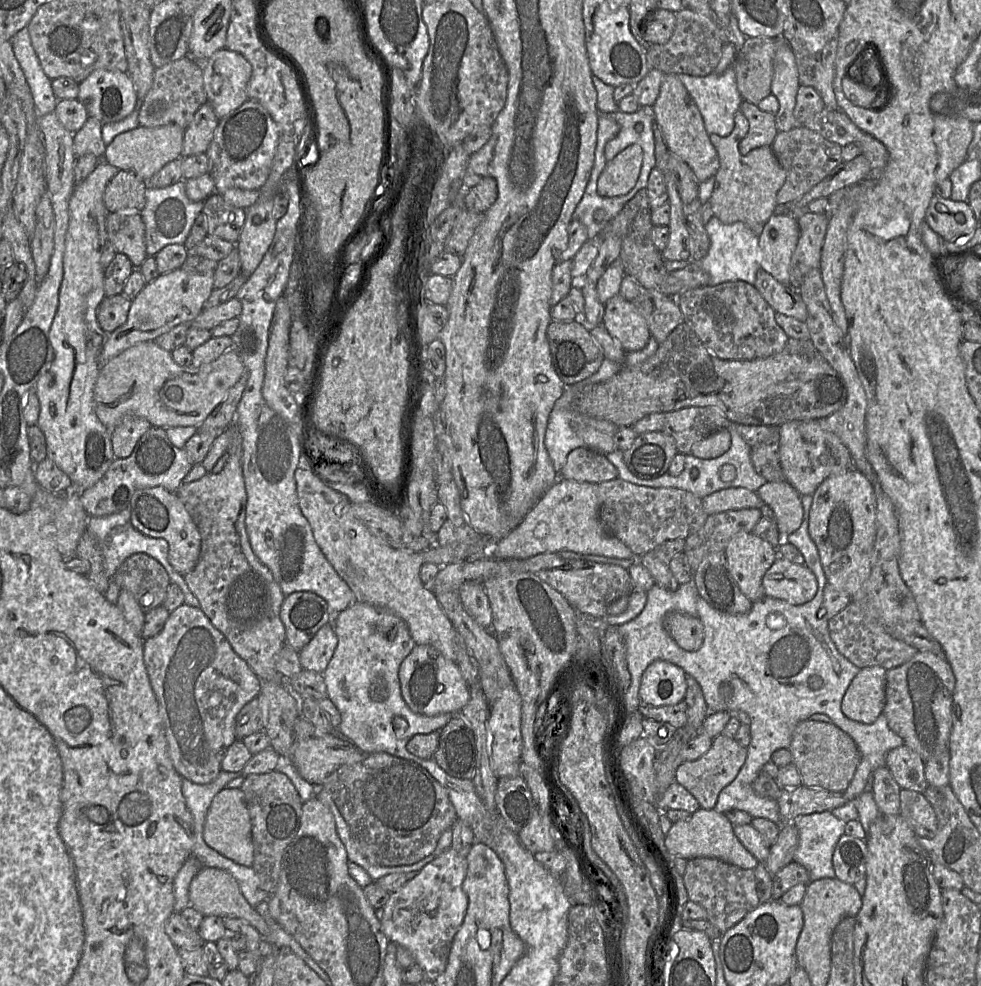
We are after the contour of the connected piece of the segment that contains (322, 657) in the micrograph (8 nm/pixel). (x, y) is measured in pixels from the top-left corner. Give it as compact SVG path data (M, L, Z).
M330 624L322 626L312 640L299 652L304 670L323 674L337 648L338 638Z

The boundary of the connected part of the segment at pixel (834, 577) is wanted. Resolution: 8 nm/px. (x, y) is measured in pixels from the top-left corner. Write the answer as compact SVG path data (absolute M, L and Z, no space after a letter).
M854 467L826 478L812 494L808 530L815 542L828 584L846 591L852 601L862 599L863 587L871 572L871 559L876 540L876 494L871 481Z

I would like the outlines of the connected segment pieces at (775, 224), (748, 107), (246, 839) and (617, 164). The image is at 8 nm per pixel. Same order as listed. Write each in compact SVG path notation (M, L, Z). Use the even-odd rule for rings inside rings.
M772 215L758 236L761 268L784 285L789 285L789 267L799 238L797 220L788 215Z
M745 100L740 110L749 123L749 131L739 143L740 153L747 155L755 148L771 147L778 133L775 115L762 111L757 105Z
M223 788L212 800L204 825L204 840L214 850L230 860L252 867L254 860L251 819L246 797L241 788Z
M632 144L607 162L597 181L597 192L603 197L629 193L636 185L643 161L643 151Z

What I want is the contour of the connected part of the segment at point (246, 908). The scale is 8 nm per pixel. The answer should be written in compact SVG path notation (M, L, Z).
M203 867L192 879L189 889L190 906L206 916L219 916L221 918L239 918L252 925L267 939L269 926L264 918L252 907L241 893L237 880L227 871L218 868Z

